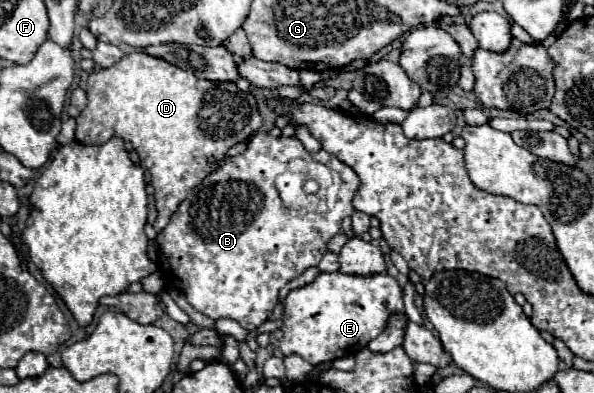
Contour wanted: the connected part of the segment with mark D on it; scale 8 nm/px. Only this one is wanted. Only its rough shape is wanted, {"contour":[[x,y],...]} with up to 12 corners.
{"contour":[[132,51],[94,71],[76,141],[130,141],[160,233],[262,125],[232,81]]}

